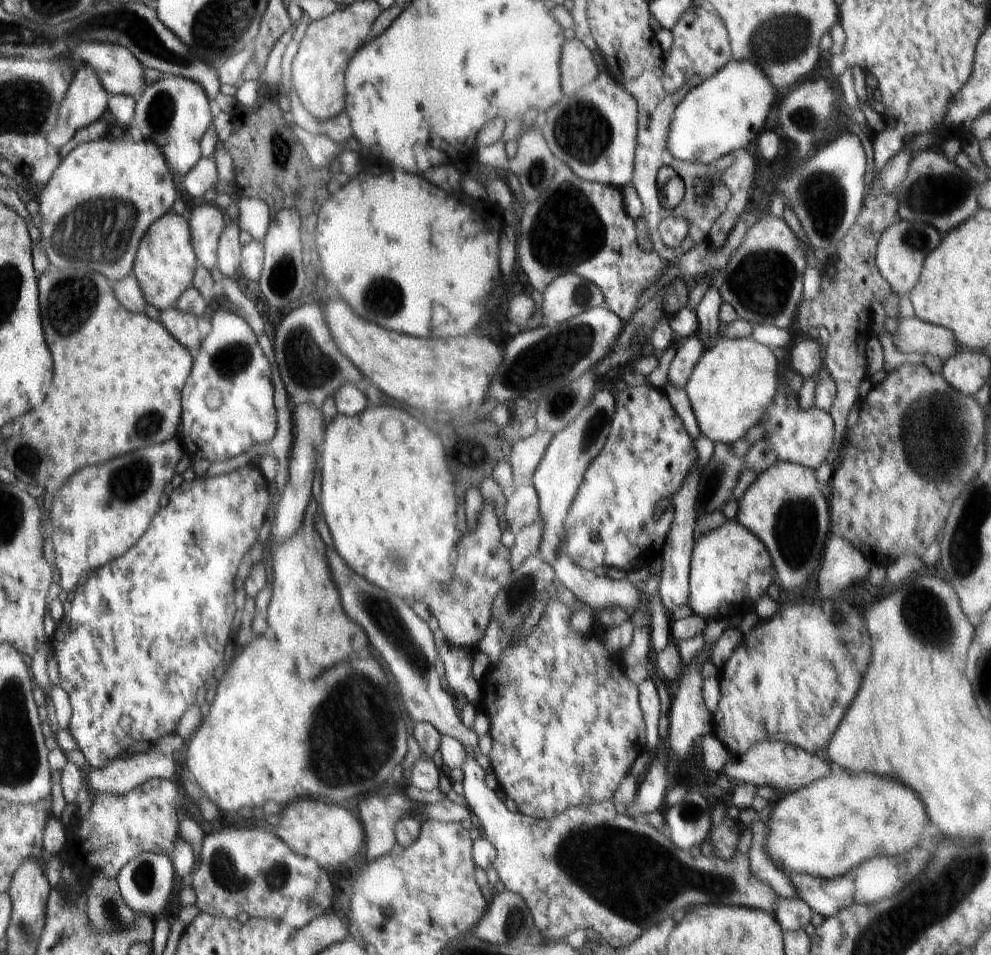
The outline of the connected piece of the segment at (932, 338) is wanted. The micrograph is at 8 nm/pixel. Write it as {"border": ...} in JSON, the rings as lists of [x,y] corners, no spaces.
{"border":[[[900,316],[897,323],[898,331],[893,335],[893,342],[900,352],[919,352],[925,356],[932,354],[944,361],[961,349],[955,334],[946,327],[920,320],[918,317]]]}

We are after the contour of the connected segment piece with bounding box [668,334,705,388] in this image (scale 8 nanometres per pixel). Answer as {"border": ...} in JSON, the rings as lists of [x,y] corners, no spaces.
{"border":[[[691,334],[686,337],[684,343],[677,348],[670,363],[668,369],[669,384],[673,387],[685,388],[704,351],[705,346],[696,335]]]}

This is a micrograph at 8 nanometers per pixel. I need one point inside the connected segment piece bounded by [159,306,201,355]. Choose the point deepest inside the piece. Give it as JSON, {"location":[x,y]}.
{"location":[182,326]}

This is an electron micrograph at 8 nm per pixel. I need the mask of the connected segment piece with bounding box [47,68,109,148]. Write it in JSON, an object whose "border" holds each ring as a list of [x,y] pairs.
{"border":[[[93,68],[78,70],[78,80],[71,83],[59,112],[59,120],[47,135],[47,141],[60,148],[79,128],[99,121],[107,111],[108,95]]]}

